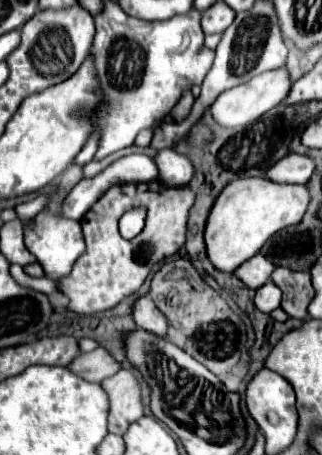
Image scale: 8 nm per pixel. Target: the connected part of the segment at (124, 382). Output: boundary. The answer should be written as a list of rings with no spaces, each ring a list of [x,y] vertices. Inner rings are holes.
[[[120,369],[114,377],[102,381],[102,387],[110,397],[108,431],[114,435],[124,435],[130,423],[144,417],[140,383],[130,369]]]

